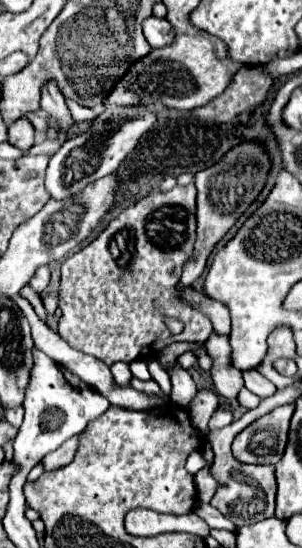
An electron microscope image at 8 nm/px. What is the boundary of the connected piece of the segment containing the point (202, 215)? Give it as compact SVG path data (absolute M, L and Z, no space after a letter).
M240 143L238 147L228 151L220 163L216 163L210 169L204 169L202 173L196 173L196 189L198 189L196 243L190 261L186 261L184 265L180 283L192 285L202 275L212 247L224 237L224 233L236 223L236 219L248 209L248 205L262 191L268 169L270 169L270 161L258 143Z

